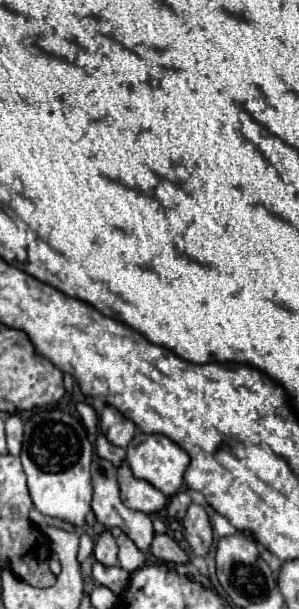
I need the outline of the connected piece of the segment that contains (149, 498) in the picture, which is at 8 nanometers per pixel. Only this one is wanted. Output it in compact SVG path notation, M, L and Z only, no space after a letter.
M126 462L118 468L118 482L120 482L120 498L130 510L154 514L160 512L168 502L168 498L162 492L158 492L152 484L134 478Z

